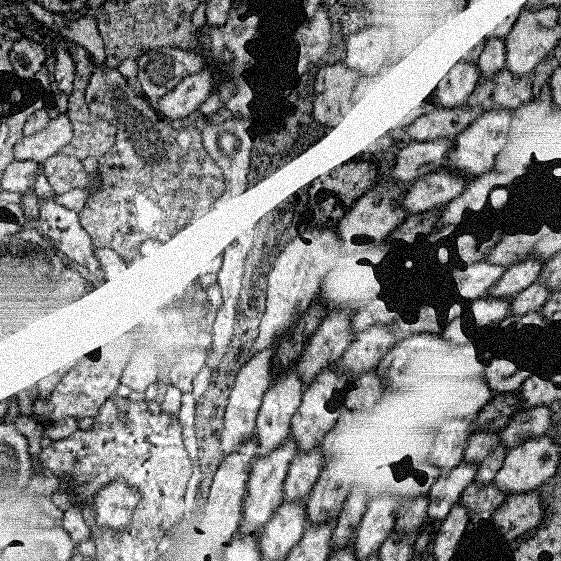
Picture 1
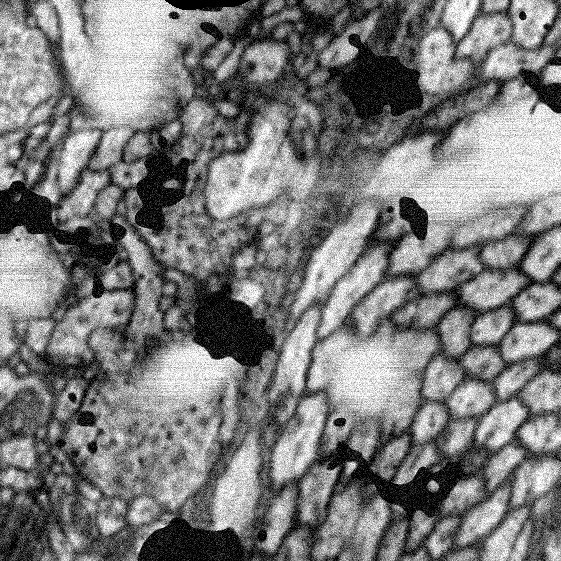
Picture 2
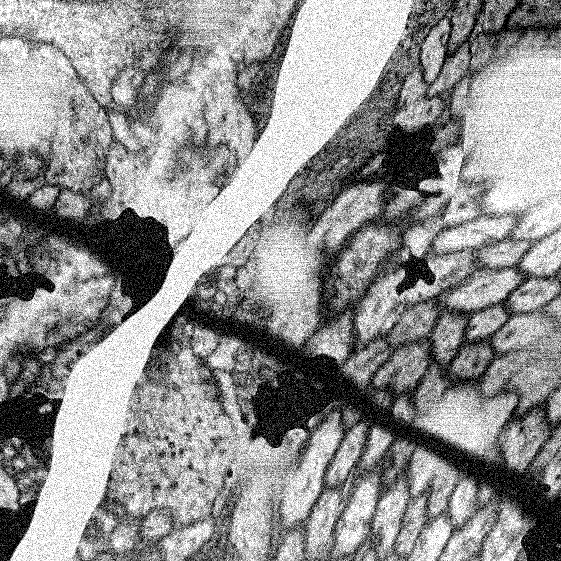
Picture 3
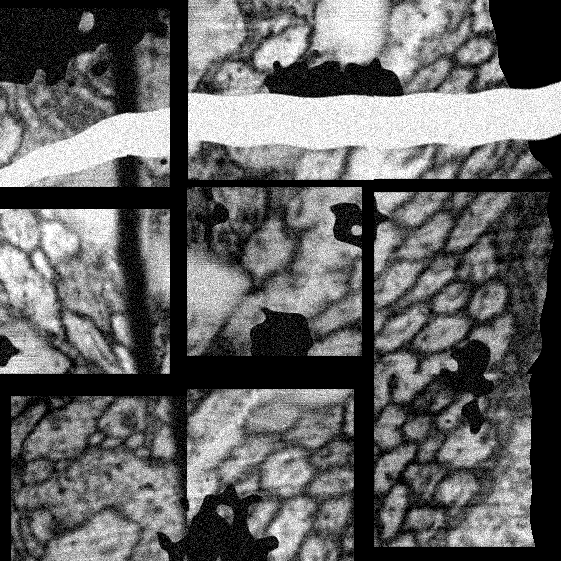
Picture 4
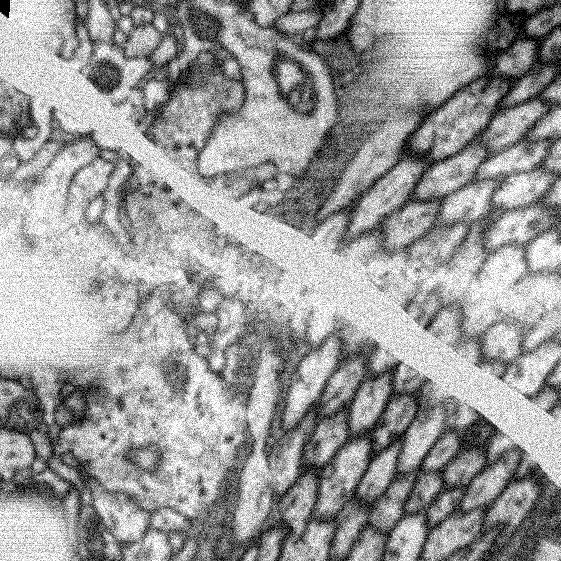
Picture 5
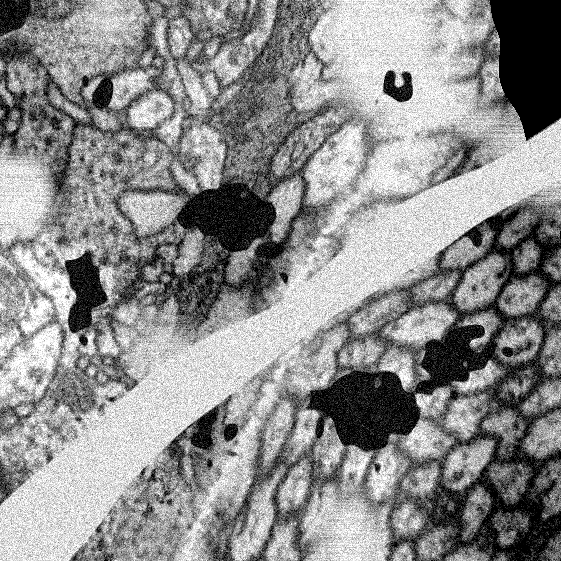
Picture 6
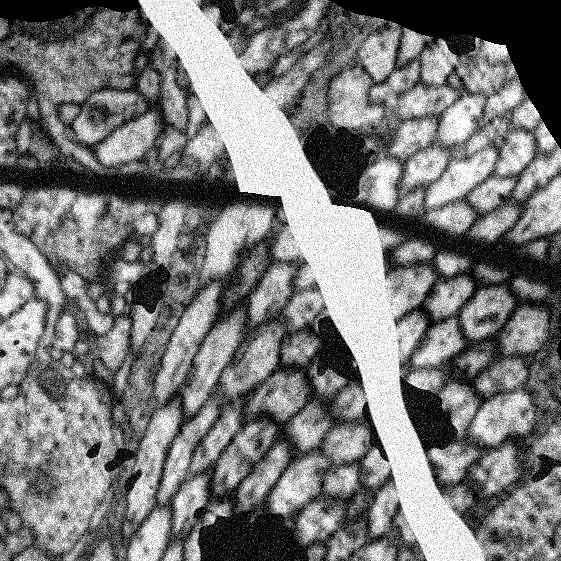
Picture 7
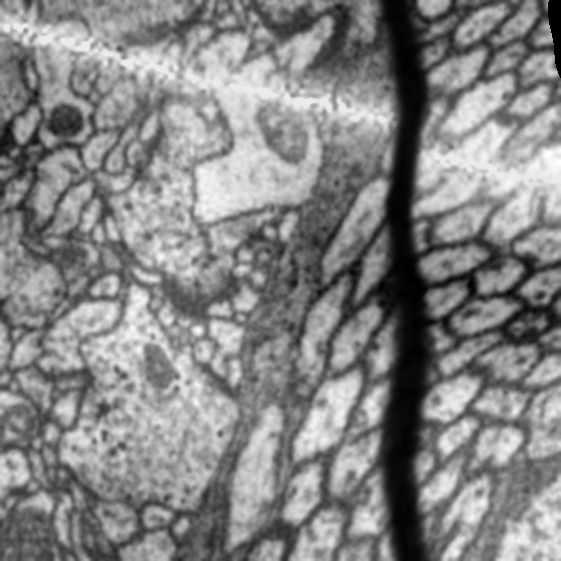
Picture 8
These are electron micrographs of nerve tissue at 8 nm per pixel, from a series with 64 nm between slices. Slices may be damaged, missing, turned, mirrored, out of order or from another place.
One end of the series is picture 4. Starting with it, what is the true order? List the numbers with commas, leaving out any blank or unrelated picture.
4, 1, 7, 6, 3, 2, 8, 5

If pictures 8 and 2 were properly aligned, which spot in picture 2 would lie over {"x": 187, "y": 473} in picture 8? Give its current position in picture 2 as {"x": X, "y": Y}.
{"x": 186, "y": 472}

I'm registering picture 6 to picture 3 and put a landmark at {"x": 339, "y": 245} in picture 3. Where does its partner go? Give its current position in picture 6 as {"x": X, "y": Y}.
{"x": 285, "y": 223}

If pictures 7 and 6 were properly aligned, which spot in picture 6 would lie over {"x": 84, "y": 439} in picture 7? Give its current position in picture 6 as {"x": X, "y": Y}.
{"x": 152, "y": 493}

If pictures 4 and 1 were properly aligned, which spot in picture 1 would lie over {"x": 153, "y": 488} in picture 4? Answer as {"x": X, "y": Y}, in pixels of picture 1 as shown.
{"x": 158, "y": 450}

